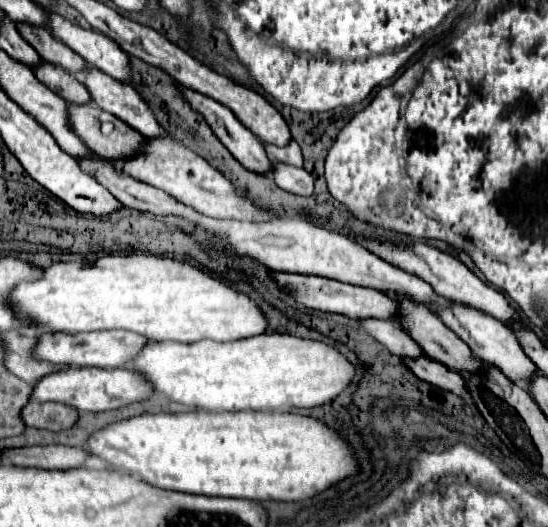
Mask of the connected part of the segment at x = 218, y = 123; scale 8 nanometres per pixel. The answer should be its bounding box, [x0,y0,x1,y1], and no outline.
[184,88,272,174]

